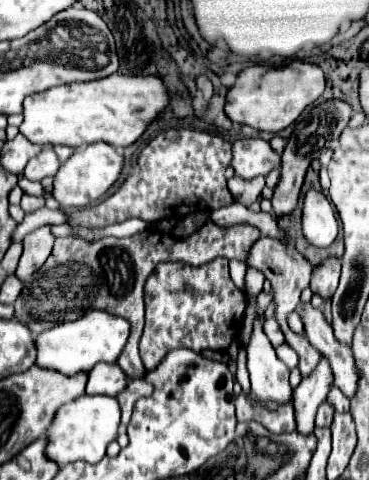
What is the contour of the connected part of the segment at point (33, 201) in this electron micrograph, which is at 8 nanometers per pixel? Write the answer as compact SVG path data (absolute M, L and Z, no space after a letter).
M23 195L20 206L27 214L45 206L45 199L42 196Z

